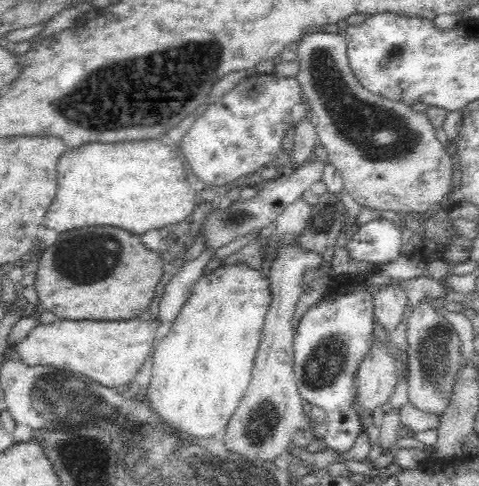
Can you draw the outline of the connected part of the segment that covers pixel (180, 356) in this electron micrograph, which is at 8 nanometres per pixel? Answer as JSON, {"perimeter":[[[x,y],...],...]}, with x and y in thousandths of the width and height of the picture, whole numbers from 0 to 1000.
{"perimeter":[[[514,543],[453,549],[432,568],[420,566],[355,683],[326,706],[315,733],[315,784],[305,815],[317,850],[378,893],[409,903],[457,899],[518,798],[566,619],[562,574]]]}

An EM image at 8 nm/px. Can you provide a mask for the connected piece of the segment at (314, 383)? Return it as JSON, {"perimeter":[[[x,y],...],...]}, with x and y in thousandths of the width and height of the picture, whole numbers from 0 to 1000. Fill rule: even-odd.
{"perimeter":[[[739,597],[685,609],[645,632],[614,675],[612,767],[633,823],[681,848],[683,922],[722,930],[760,887],[754,864],[733,835],[733,802],[752,749],[781,704],[781,619],[772,601]]]}

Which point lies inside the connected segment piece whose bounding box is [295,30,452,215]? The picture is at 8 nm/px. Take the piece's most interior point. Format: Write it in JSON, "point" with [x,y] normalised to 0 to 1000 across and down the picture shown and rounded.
{"point":[812,325]}

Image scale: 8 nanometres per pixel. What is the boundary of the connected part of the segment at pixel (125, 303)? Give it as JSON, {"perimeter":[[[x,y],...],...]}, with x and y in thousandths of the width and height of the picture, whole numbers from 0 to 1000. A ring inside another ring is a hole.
{"perimeter":[[[234,465],[154,469],[127,477],[115,498],[79,527],[73,543],[73,584],[65,597],[77,607],[79,623],[125,658],[234,660],[286,654],[317,626],[344,551],[334,523],[309,514],[288,486]]]}

